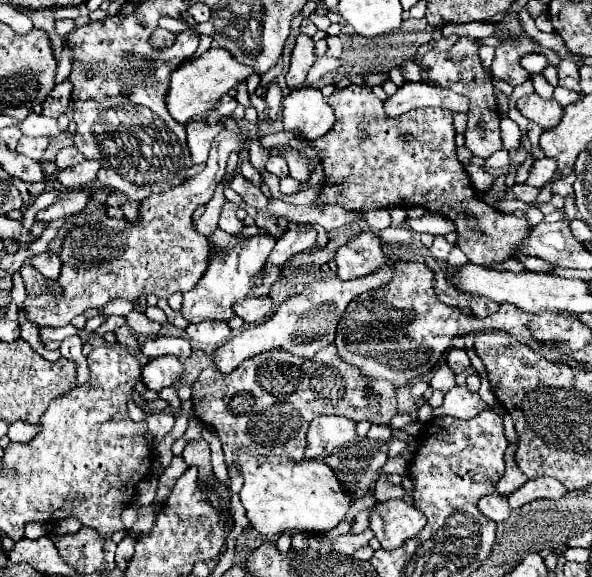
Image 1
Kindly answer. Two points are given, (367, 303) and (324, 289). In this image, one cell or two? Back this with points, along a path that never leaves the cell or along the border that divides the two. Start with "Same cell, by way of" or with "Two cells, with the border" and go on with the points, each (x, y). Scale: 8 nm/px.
Two cells, with the border (336, 335), (338, 322), (342, 319), (348, 304), (354, 298), (360, 297), (360, 294), (387, 286), (391, 282), (393, 273)

